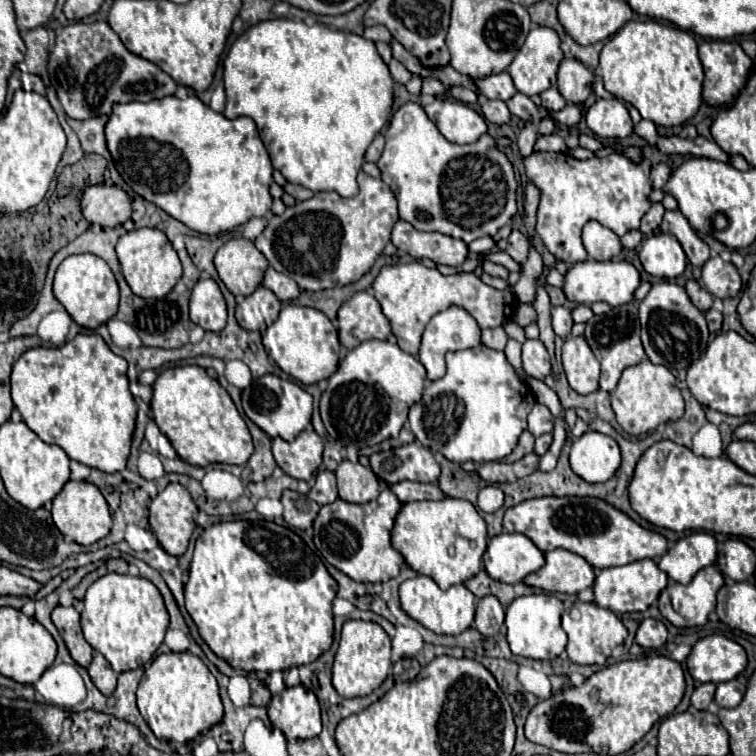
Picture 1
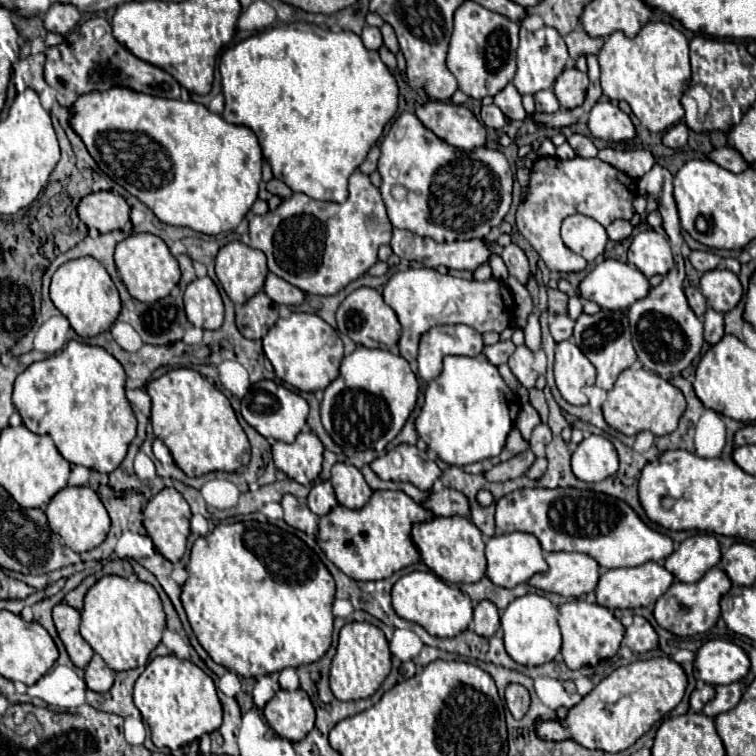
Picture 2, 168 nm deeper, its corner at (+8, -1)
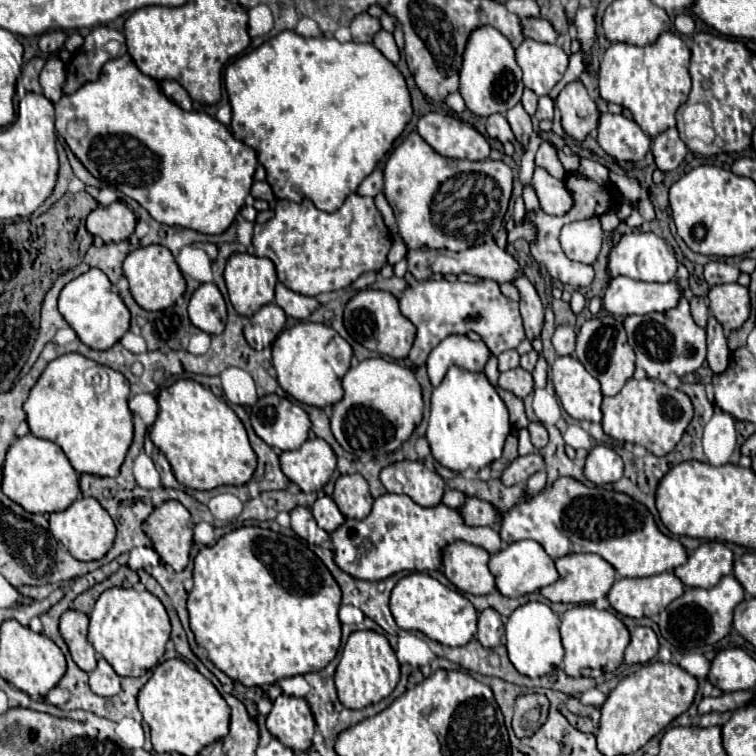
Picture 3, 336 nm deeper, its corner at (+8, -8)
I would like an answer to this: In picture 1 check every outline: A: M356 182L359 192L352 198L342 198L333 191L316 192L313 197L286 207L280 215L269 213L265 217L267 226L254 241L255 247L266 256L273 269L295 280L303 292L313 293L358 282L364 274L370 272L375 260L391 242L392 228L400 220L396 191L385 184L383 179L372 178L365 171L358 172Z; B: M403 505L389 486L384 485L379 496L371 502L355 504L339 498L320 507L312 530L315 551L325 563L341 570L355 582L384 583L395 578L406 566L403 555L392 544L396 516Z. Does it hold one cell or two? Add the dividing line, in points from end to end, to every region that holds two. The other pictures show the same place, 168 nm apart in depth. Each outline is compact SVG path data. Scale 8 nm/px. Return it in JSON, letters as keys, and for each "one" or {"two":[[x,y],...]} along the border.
{"A":"one","B":"one"}

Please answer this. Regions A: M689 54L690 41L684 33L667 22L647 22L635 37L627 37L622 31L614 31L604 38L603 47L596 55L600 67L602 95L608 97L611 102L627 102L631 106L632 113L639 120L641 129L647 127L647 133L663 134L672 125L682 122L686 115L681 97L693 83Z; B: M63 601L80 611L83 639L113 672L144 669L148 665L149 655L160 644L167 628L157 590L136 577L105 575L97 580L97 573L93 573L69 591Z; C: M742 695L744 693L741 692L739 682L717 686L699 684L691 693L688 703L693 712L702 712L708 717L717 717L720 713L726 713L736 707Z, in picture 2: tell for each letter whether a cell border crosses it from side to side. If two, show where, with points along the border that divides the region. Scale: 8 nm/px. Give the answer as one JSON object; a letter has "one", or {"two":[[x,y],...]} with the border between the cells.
{"A":"one","B":{"two":[[98,580],[85,593],[80,610]]},"C":{"two":[[714,686],[714,696],[703,706],[702,711]]}}

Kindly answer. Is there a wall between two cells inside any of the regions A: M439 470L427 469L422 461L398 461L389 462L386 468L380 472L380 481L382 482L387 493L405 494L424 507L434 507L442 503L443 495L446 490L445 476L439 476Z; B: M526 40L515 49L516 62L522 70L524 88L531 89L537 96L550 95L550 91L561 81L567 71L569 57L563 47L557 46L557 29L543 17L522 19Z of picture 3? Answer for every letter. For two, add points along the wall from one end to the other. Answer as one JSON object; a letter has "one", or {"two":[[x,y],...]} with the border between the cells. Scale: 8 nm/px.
{"A":"one","B":{"two":[[526,38],[540,41],[554,44]]}}

